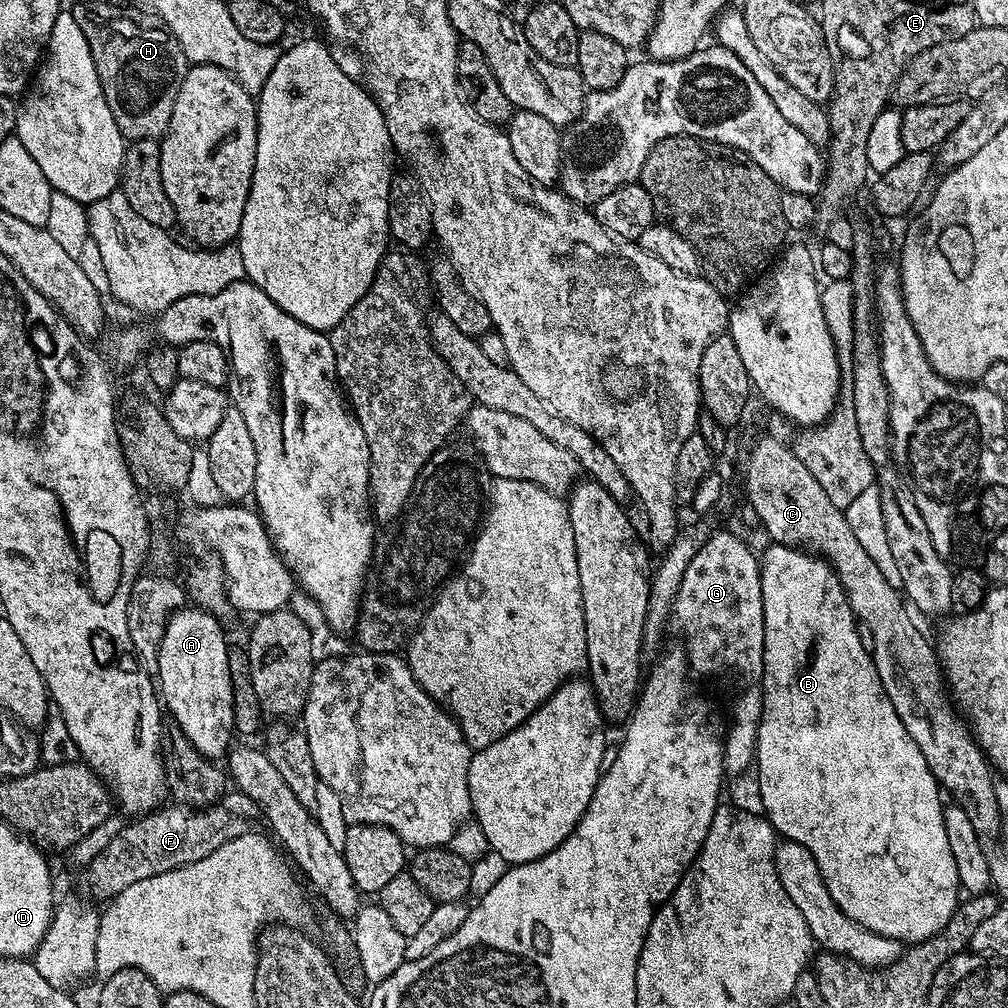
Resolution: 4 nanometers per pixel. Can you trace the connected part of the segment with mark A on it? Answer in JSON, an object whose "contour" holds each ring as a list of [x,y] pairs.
{"contour":[[[185,606],[168,619],[166,630],[158,650],[158,692],[162,697],[163,707],[171,719],[180,727],[182,734],[208,760],[219,761],[229,751],[234,737],[234,694],[230,686],[230,662],[228,649],[230,641],[224,637],[224,628],[213,613],[199,606]]]}

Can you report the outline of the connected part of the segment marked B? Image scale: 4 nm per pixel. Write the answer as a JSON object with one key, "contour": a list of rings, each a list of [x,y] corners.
{"contour":[[[769,543],[767,547],[764,556],[762,552],[760,560],[764,599],[764,674],[762,677],[764,701],[756,735],[754,761],[754,775],[758,778],[758,786],[762,790],[764,816],[781,837],[790,838],[795,844],[806,846],[806,850],[814,854],[814,862],[818,862],[818,870],[822,870],[826,890],[830,890],[830,898],[838,902],[838,910],[842,910],[846,918],[858,922],[858,926],[879,936],[894,938],[908,946],[918,944],[946,927],[962,896],[962,889],[958,882],[958,866],[954,866],[954,854],[950,851],[950,842],[946,838],[944,822],[946,804],[945,801],[940,801],[942,789],[934,774],[930,774],[930,766],[926,766],[926,758],[922,758],[922,750],[918,750],[914,738],[906,734],[906,726],[902,726],[902,718],[898,718],[898,713],[895,712],[882,686],[882,678],[878,678],[878,670],[872,661],[871,651],[866,646],[862,646],[862,638],[858,638],[857,618],[852,613],[846,590],[832,565],[803,547],[792,548],[788,544],[774,543]]]}

